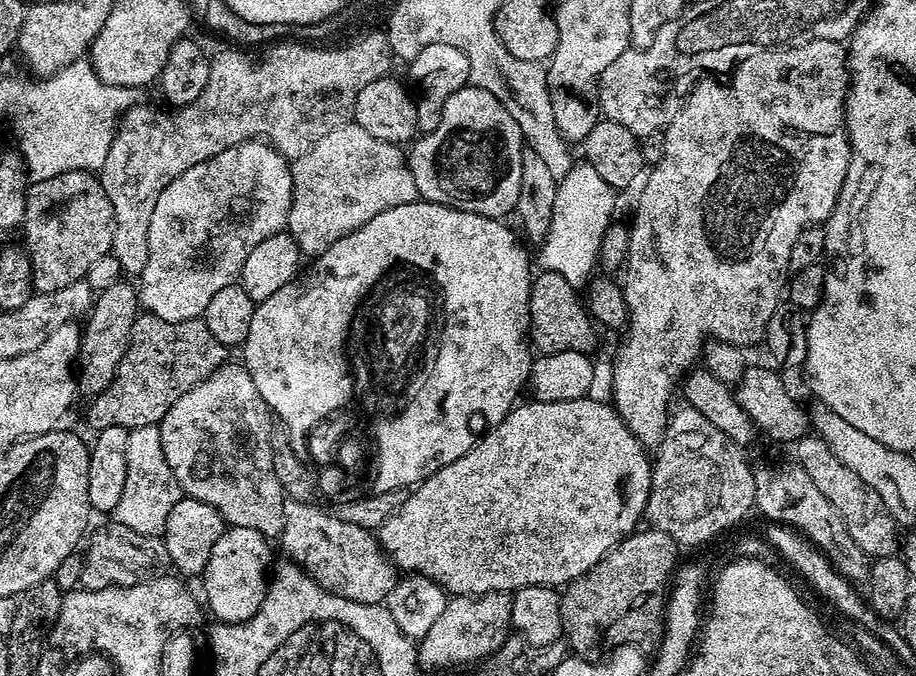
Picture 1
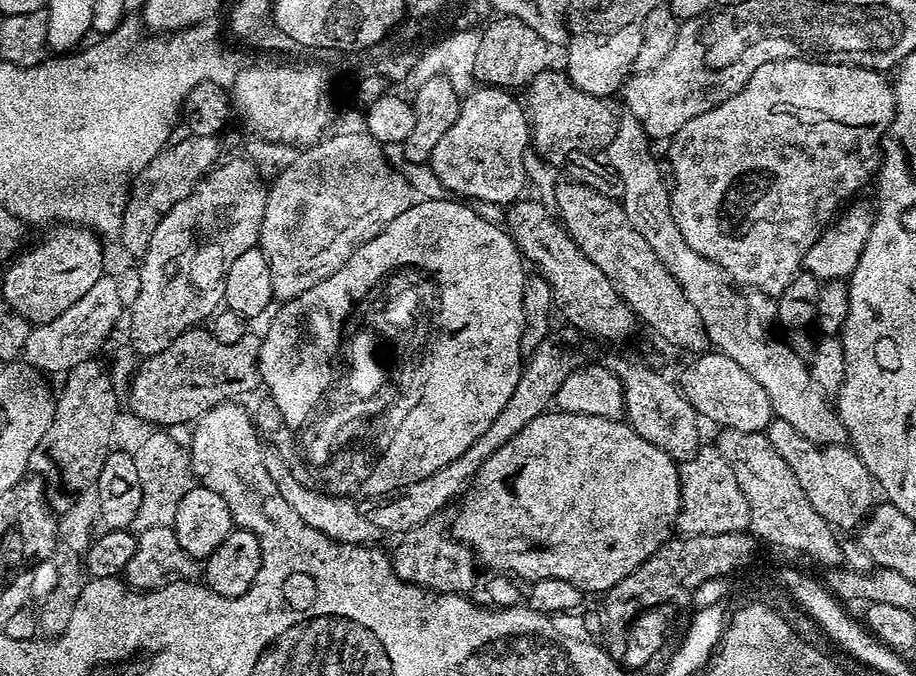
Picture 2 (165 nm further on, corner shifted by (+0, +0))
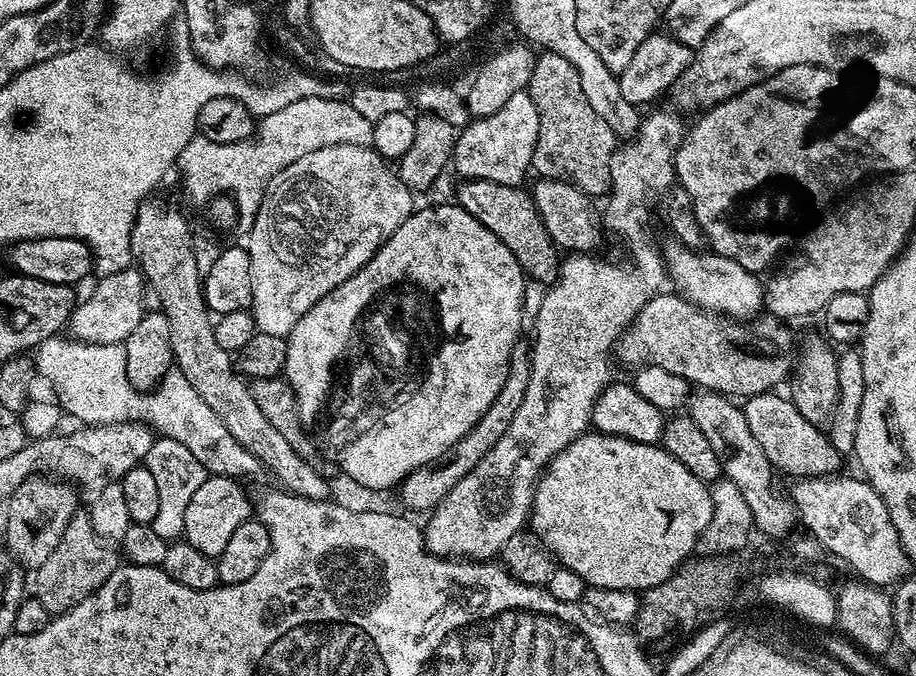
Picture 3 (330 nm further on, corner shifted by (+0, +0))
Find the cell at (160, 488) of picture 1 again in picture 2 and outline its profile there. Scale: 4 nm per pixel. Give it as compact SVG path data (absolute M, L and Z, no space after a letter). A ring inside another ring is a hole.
M152 430L148 437L134 448L134 466L138 466L138 478L142 481L142 506L134 518L132 528L145 532L154 526L171 528L178 514L182 498L194 487L192 462L189 453L164 430Z

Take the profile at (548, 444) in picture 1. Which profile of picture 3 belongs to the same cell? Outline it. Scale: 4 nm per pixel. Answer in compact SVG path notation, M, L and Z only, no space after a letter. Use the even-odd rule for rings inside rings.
M589 430L574 442L570 442L566 450L559 452L544 469L543 476L537 480L536 493L532 499L530 528L542 541L544 548L558 561L559 567L574 570L574 574L578 574L578 578L582 578L587 587L639 593L643 589L658 586L666 578L673 576L676 569L696 552L696 543L704 535L706 526L710 526L711 517L712 494L709 485L690 474L690 470L686 470L686 466L682 466L682 462L678 462L678 458L674 458L660 444L643 444L621 436L607 436L604 432Z

